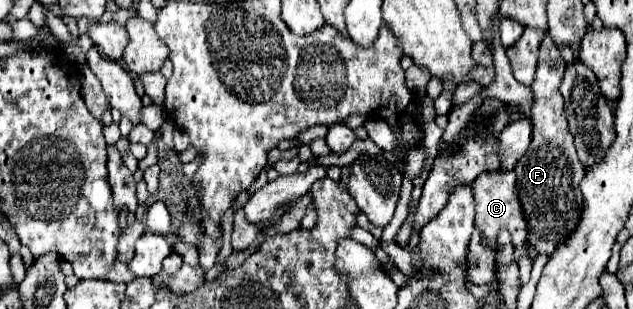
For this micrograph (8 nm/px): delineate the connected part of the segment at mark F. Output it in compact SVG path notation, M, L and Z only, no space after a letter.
M546 37L540 45L538 71L532 83L534 89L534 107L532 107L532 143L522 155L520 163L514 167L516 189L522 203L528 243L536 253L552 255L560 243L564 243L578 227L582 217L582 193L578 183L586 175L586 169L580 165L574 149L574 137L568 131L568 121L564 113L564 99L560 93L560 83L564 77L566 63L560 57L552 39Z

